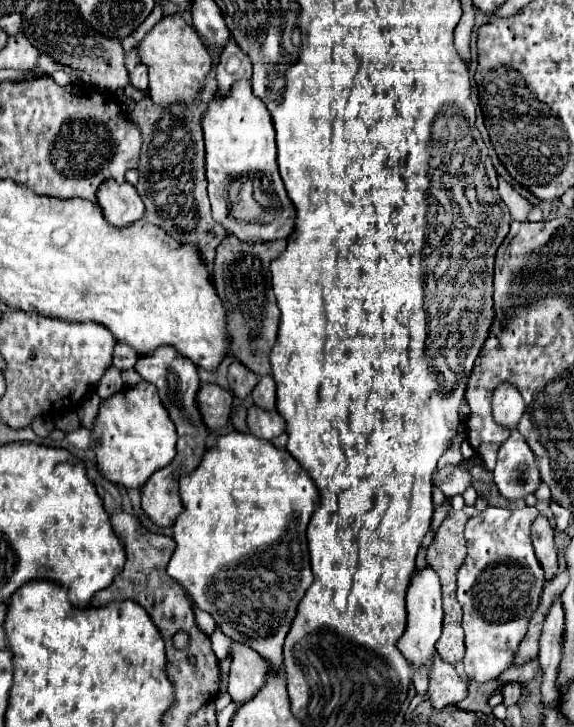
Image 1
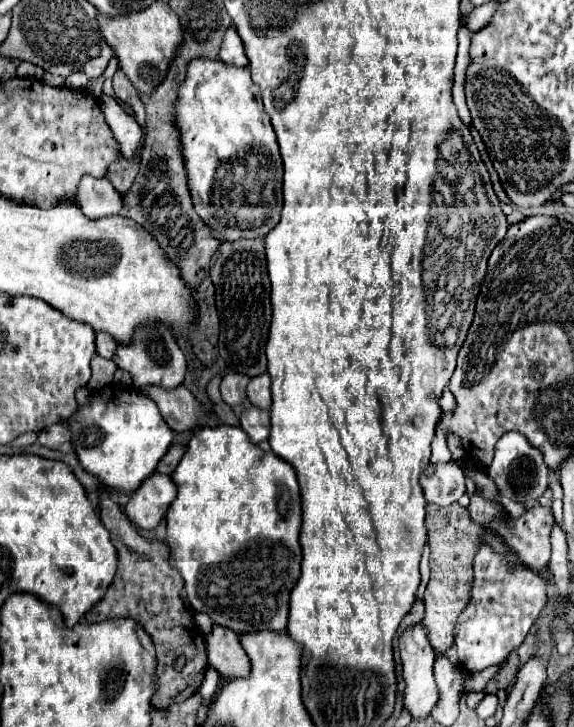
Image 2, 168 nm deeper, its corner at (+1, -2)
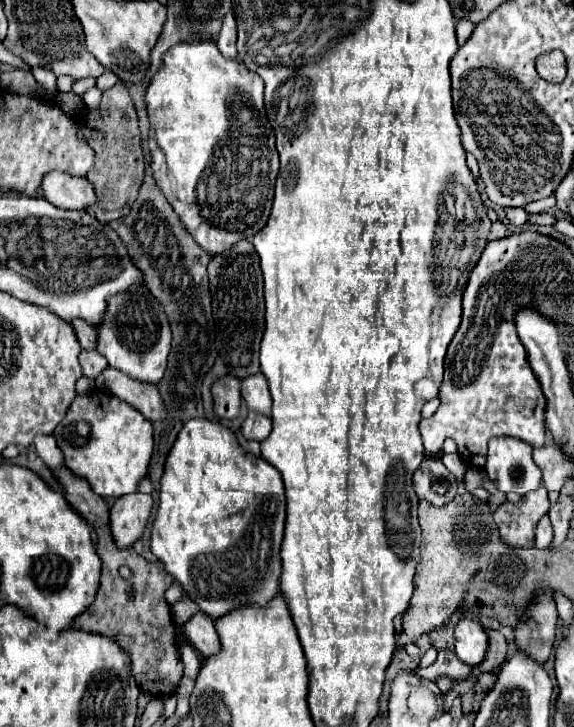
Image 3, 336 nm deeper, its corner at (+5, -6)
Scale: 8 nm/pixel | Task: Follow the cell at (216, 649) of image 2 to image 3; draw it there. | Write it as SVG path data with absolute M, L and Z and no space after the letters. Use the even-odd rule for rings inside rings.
M203 611L195 613L185 625L183 625L183 633L187 637L187 641L203 655L209 657L213 653L219 651L219 635L215 631L215 623L213 619L209 619L209 615L205 615Z

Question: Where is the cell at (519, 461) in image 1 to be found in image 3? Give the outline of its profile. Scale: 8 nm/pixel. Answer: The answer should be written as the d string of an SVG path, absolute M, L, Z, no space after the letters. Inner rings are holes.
M493 437L489 441L485 471L499 491L525 495L541 485L541 471L531 451L529 443L513 437Z

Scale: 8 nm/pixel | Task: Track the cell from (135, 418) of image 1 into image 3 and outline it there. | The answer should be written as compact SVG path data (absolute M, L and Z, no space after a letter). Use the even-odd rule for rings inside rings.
M107 391L77 395L65 419L55 427L53 437L69 467L77 477L89 481L101 497L121 497L135 493L139 481L147 475L153 455L153 425L137 409Z

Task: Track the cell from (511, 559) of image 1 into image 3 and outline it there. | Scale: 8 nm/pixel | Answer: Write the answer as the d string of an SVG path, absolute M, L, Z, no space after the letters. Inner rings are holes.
M461 619L455 625L455 655L465 665L479 665L487 651L487 635L481 623Z

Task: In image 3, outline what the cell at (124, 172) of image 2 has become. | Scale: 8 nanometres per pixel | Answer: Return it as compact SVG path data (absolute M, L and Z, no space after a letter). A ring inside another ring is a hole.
M121 81L111 89L103 91L99 109L87 113L85 125L87 129L81 129L81 137L95 151L95 165L89 171L87 179L95 185L97 191L97 203L93 203L93 207L89 209L101 223L111 223L129 215L145 177L145 157L141 149L137 113L129 97L129 91Z

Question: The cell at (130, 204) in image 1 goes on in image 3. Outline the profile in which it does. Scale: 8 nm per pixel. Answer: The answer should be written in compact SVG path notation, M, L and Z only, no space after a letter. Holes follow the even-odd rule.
M49 171L41 181L43 197L63 209L87 209L95 203L93 185L85 177L73 177L63 171Z

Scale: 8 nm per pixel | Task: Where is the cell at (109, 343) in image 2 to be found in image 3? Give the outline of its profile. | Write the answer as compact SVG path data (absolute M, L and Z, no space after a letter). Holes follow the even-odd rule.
M73 319L73 321L69 321L69 323L71 323L71 327L73 327L75 335L77 335L79 345L81 345L83 349L95 349L95 339L97 339L95 327L93 327L91 323L81 321L81 319Z

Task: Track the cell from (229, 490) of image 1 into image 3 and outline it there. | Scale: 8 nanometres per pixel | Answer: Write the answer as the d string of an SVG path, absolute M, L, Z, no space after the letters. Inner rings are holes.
M207 417L189 419L177 435L161 477L159 507L151 527L151 553L163 561L183 591L217 619L241 605L265 605L279 591L281 541L285 529L285 489L279 471L261 457L249 457L235 433Z

